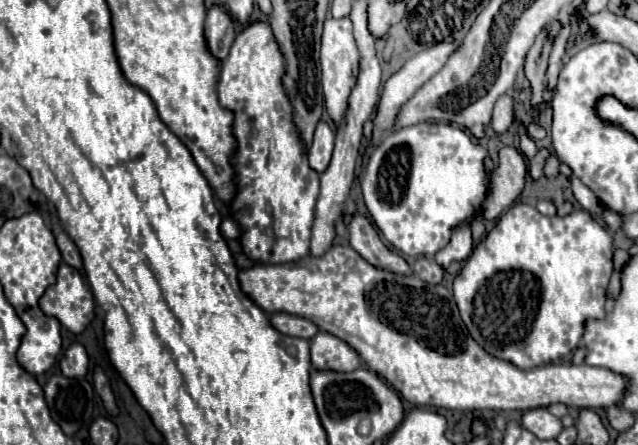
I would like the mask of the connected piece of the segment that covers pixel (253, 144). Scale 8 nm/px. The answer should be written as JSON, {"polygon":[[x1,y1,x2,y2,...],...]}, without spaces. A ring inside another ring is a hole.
{"polygon":[[265,21,247,23,223,61,219,101,235,113,237,195,231,217,241,229,243,253,257,263,279,265,309,255,309,239,319,195,319,173,307,165,307,147,293,123,293,107,283,87,285,57]]}

